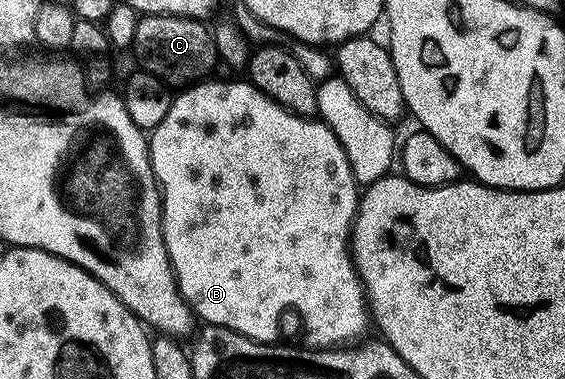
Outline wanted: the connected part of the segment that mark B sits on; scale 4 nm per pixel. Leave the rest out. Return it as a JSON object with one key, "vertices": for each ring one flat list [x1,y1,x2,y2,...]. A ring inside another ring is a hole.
{"vertices":[[215,78,196,82,180,90,183,92,180,95,178,92,172,98,169,113,165,113,161,125,157,125,149,135,152,173,161,196,163,244,175,274,175,284,179,287,183,300,198,318,200,315,204,319,204,324,236,331,238,335,256,339,259,343,278,344,282,335,287,338,284,340,295,341,300,335,308,348,335,349,358,340,358,335,366,329,367,323,369,327,369,304,349,250,349,236,361,191,345,157,345,149,326,123,286,111,279,103,268,98,264,91,256,89,254,83,226,83,223,79]]}

